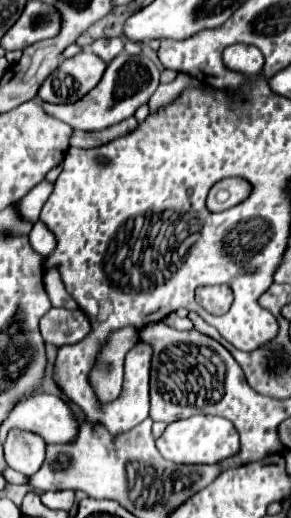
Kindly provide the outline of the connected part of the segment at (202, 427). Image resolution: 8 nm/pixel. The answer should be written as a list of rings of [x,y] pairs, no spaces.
[[[192,416],[186,420],[176,420],[166,426],[164,434],[156,440],[156,446],[166,460],[178,464],[212,464],[230,458],[230,454],[240,450],[236,428],[220,416]]]

